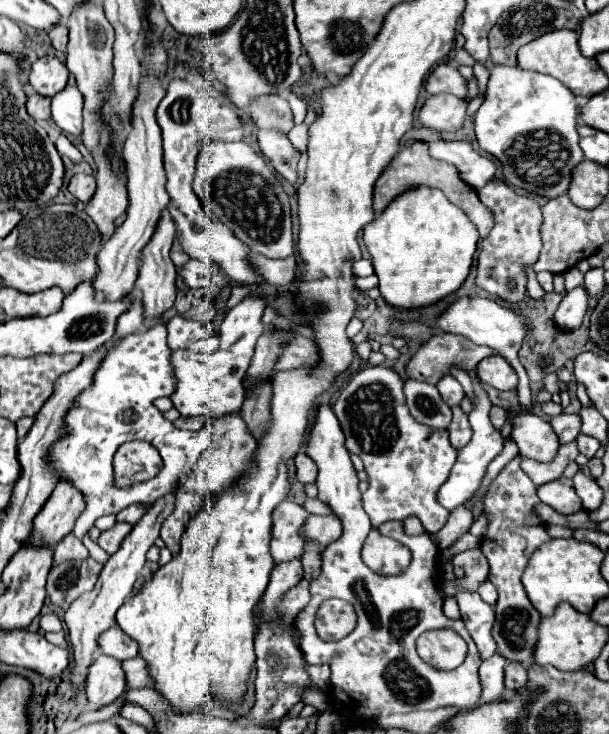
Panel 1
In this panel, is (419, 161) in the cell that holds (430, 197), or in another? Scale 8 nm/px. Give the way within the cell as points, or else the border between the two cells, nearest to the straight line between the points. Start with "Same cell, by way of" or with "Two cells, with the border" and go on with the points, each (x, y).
Two cells, with the border (391, 204), (395, 198), (409, 190), (420, 187), (438, 188), (445, 194), (449, 202), (458, 206), (466, 215)

